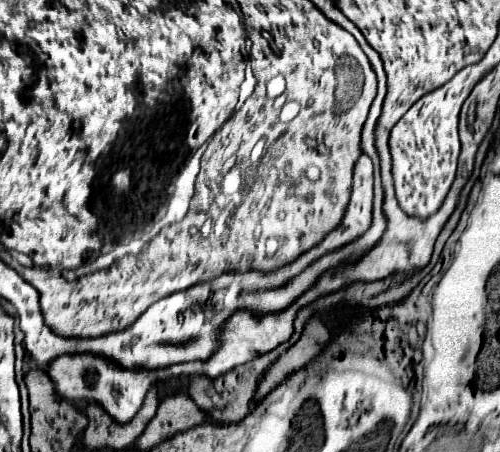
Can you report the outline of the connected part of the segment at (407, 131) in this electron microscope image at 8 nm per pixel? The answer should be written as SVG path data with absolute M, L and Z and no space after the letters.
M459 70L447 84L423 96L393 128L391 154L395 192L401 208L417 218L429 218L445 200L457 170L459 158L459 132L457 128L443 128L443 114L459 114L465 98L471 94L473 84L465 82L465 70Z

